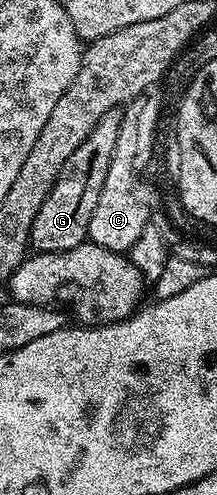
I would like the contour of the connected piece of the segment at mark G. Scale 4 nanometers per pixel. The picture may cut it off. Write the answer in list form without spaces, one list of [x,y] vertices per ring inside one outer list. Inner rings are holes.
[[[120,108],[107,111],[87,135],[86,141],[80,143],[67,163],[64,163],[48,199],[39,208],[39,213],[31,224],[29,244],[36,252],[71,251],[71,247],[79,247],[88,238],[91,215],[95,211],[95,203],[99,203],[99,191],[103,191],[103,179],[107,179],[111,155],[115,155],[115,139],[119,139],[120,122]]]

